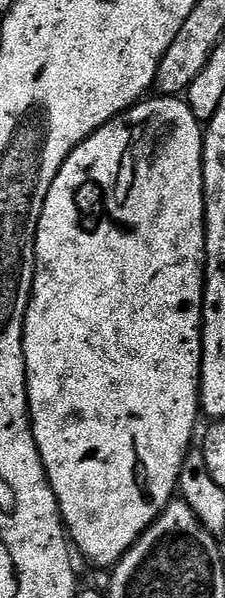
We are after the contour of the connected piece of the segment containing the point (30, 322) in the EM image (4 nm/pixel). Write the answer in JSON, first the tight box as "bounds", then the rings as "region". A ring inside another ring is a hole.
{"bounds":[21,95,205,567],"region":[[[177,95],[150,96],[134,105],[133,108],[126,109],[120,117],[114,117],[102,129],[96,129],[84,143],[74,149],[73,154],[65,160],[63,167],[55,175],[55,179],[47,191],[45,206],[37,224],[37,246],[33,249],[33,256],[35,258],[33,291],[25,312],[25,338],[21,340],[25,352],[25,386],[29,396],[29,423],[33,426],[33,438],[37,444],[39,455],[43,459],[45,474],[49,480],[51,491],[57,500],[61,519],[67,530],[68,540],[75,546],[76,552],[78,549],[91,564],[112,567],[144,535],[149,524],[165,510],[166,505],[174,500],[175,494],[178,492],[178,481],[184,457],[195,441],[193,428],[197,425],[197,413],[199,414],[201,404],[201,327],[203,324],[201,311],[205,307],[205,138],[202,122],[195,119],[188,100]]]}

